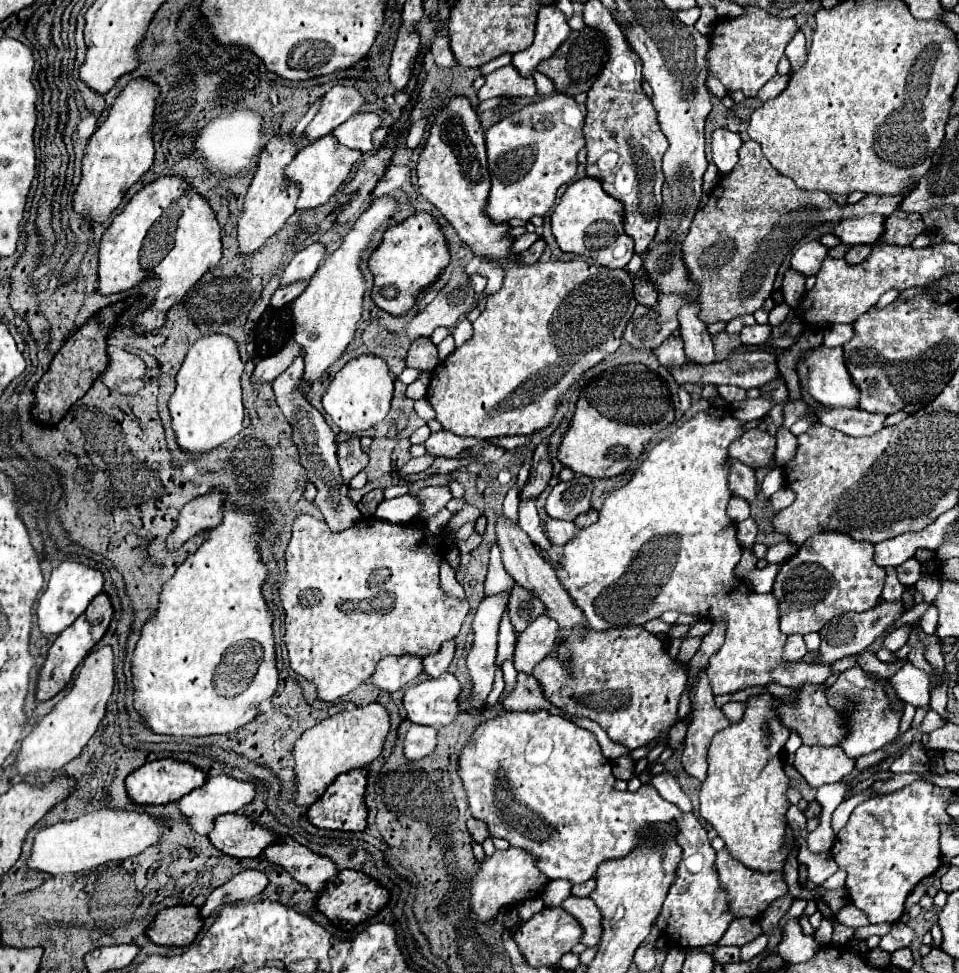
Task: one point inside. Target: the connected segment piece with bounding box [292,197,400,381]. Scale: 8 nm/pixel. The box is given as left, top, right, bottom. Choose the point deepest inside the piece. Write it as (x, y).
(325, 315)

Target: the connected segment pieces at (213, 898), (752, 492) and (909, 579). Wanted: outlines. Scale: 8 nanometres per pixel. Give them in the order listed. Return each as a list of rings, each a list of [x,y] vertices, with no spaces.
[[[246,869],[238,875],[234,875],[228,883],[220,885],[210,893],[206,903],[202,905],[200,913],[202,917],[210,917],[214,909],[226,905],[226,903],[236,903],[236,901],[246,901],[252,899],[254,895],[262,893],[268,887],[268,877],[266,873],[260,873],[258,869]]]
[[[732,461],[730,471],[730,491],[748,503],[754,503],[758,499],[758,481],[754,475],[754,469],[744,467],[740,461]]]
[[[908,559],[904,561],[896,571],[898,571],[898,579],[902,585],[914,585],[920,579],[920,569],[922,565],[916,559]]]

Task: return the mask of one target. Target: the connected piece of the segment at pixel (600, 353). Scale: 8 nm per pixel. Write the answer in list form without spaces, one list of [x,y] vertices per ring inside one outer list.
[[[554,261],[554,263],[534,263],[534,265],[514,265],[512,263],[512,267],[508,263],[504,267],[502,289],[486,299],[486,309],[472,323],[472,327],[474,327],[472,339],[466,341],[460,349],[456,349],[444,363],[438,363],[436,369],[432,371],[430,387],[428,387],[428,401],[436,409],[436,419],[442,423],[442,427],[446,431],[452,431],[456,435],[484,437],[484,439],[508,437],[508,435],[530,435],[530,433],[550,425],[564,395],[584,375],[584,371],[598,365],[606,357],[614,355],[616,349],[620,347],[620,339],[624,335],[624,329],[626,329],[626,325],[628,325],[636,305],[638,305],[634,299],[634,293],[632,293],[632,285],[634,285],[634,275],[630,275],[626,269],[608,269],[608,267],[588,265],[584,261]]]

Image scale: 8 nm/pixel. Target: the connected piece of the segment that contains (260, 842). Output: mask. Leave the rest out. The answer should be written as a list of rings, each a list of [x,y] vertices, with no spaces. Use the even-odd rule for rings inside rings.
[[[244,813],[220,815],[208,837],[214,847],[232,857],[258,857],[264,853],[264,847],[280,839],[274,829],[254,823]]]

